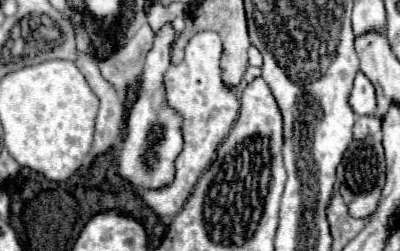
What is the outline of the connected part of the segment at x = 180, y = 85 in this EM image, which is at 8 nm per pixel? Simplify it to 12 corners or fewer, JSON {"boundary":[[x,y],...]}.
{"boundary":[[197,32],[165,74],[185,148],[171,186],[143,198],[175,216],[229,134],[239,100],[221,38]]}

